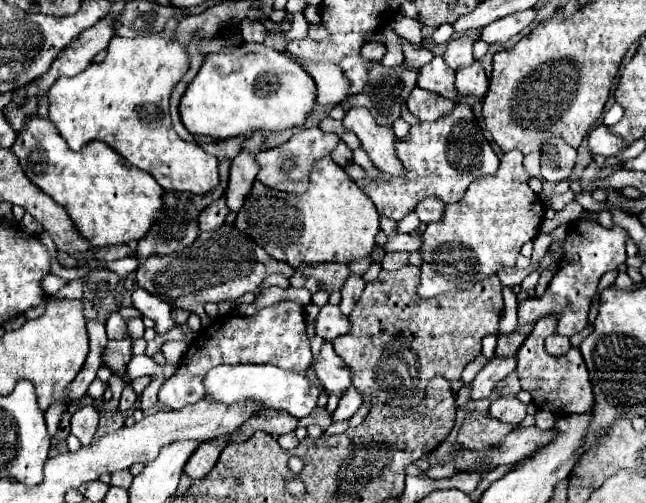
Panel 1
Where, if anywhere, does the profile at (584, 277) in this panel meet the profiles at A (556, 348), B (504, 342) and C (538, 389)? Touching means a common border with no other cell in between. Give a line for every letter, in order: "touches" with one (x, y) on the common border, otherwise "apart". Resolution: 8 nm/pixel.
A: touches (562, 335)
B: touches (526, 324)
C: touches (549, 315)

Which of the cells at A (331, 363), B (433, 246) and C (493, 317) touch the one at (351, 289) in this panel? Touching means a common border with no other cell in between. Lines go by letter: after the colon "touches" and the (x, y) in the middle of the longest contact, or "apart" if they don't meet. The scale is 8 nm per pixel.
A: apart
B: apart
C: touches (357, 301)

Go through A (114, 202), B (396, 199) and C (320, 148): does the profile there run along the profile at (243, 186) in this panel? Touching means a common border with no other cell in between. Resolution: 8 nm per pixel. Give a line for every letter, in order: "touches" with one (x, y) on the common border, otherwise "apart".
A: apart
B: apart
C: touches (258, 166)

